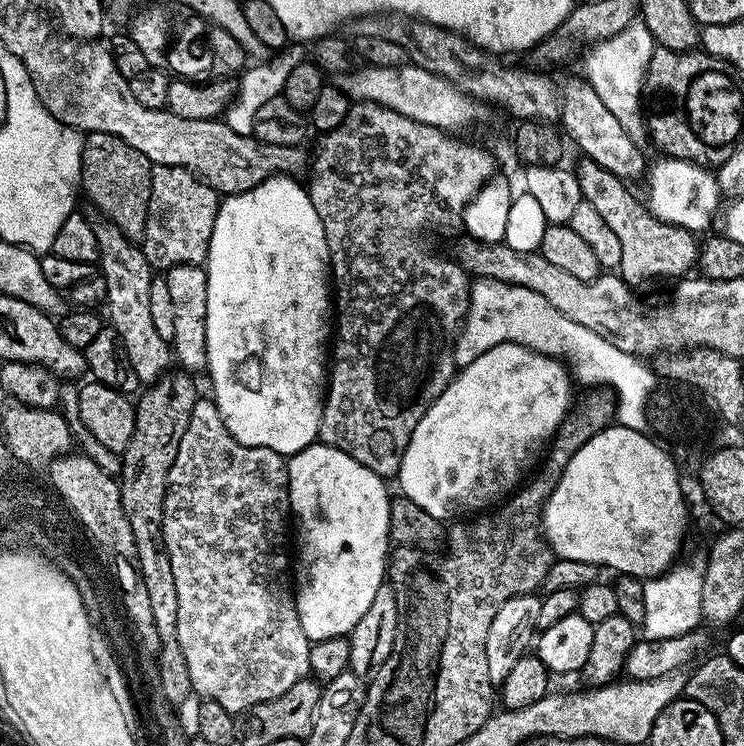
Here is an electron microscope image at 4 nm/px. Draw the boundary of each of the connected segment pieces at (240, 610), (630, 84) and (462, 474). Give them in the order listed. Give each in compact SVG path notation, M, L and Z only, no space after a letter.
M204 398L197 399L194 410L190 414L190 422L186 426L186 434L182 434L182 438L180 439L178 454L174 458L174 466L170 466L170 474L168 475L168 493L164 499L164 541L166 542L166 550L170 554L170 567L174 569L174 586L178 586L178 646L182 646L182 658L186 658L186 670L190 670L192 691L197 697L218 702L218 706L223 706L228 712L233 714L246 710L258 702L266 702L267 700L273 700L282 694L286 694L286 690L290 690L290 686L294 686L294 682L303 680L309 675L310 641L308 641L306 634L302 630L302 622L298 622L298 610L296 609L296 598L293 592L294 584L293 581L288 581L288 528L290 532L288 460L285 459L285 457L279 456L277 452L270 450L269 448L246 446L242 442L235 440L226 430L224 420L220 416L220 411L218 410L216 401L211 398L205 398L205 400Z
M633 22L622 34L604 40L600 44L591 45L583 53L583 75L588 84L594 86L594 94L602 98L603 104L610 109L610 114L618 118L622 130L634 138L634 142L643 145L646 140L646 116L642 111L642 93L644 91L644 75L652 57L654 41L650 30L643 23Z
M499 344L486 350L486 354L457 371L446 390L442 390L426 414L422 414L422 422L414 426L414 434L400 463L399 491L441 522L452 522L465 514L480 514L491 509L529 475L532 452L543 449L555 437L573 403L572 384L574 380L569 369L555 356L543 356L521 344Z

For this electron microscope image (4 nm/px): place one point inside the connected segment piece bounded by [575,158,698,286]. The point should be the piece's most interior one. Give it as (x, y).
(650, 247)

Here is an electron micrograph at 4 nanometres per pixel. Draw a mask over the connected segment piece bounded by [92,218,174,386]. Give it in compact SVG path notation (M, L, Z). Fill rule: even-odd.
M96 218L92 220L92 229L94 238L98 238L98 272L106 282L106 305L108 304L108 316L112 319L109 320L110 326L122 338L130 366L134 366L134 374L138 374L141 385L151 386L174 364L174 353L169 341L158 334L150 315L150 286L154 279L154 269L144 257L143 247L122 234L114 222Z

